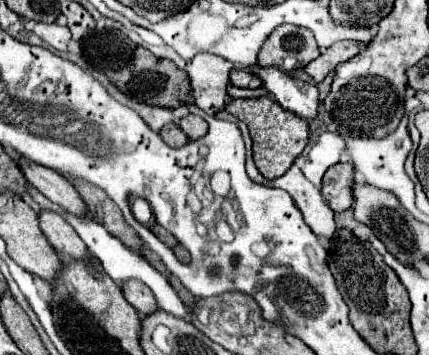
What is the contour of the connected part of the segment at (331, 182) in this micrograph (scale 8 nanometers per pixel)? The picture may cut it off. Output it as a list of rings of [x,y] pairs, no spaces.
[[[337,163],[327,169],[323,177],[321,195],[327,199],[333,211],[345,211],[353,205],[353,173],[355,167],[351,163]]]

